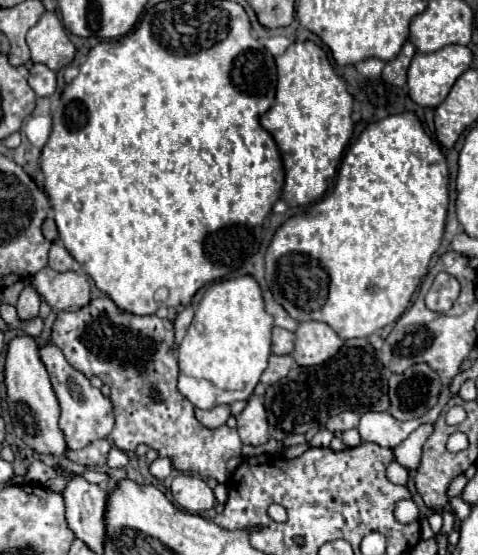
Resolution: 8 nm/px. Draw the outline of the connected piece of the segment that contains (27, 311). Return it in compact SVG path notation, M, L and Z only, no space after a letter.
M25 278L25 288L23 292L19 294L19 300L17 300L17 314L21 320L27 320L27 318L35 318L39 316L39 304L41 304L41 296L37 296L37 292L33 292L33 278Z

